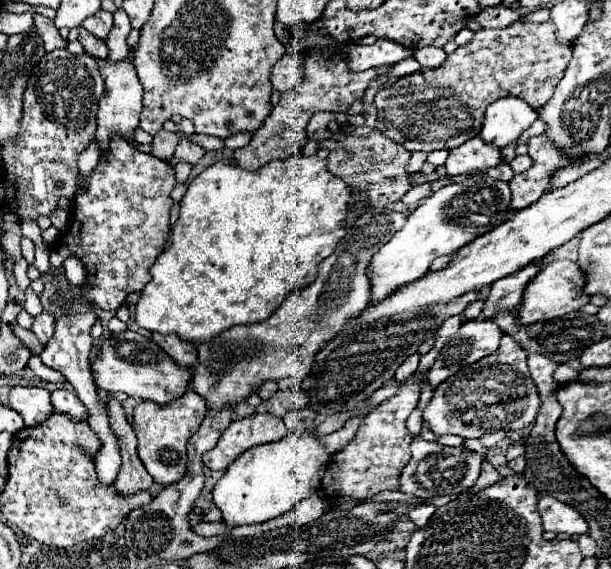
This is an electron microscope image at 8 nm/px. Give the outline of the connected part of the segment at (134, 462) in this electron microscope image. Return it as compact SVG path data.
M109 398L107 406L111 410L111 428L115 430L115 434L119 434L119 440L121 440L121 458L123 458L121 472L113 486L117 494L123 494L123 496L149 490L149 486L153 484L153 478L147 474L145 466L137 456L137 438L131 424L125 418L123 406L115 398Z

